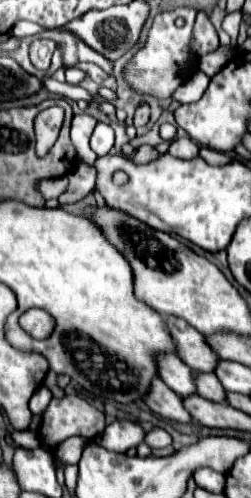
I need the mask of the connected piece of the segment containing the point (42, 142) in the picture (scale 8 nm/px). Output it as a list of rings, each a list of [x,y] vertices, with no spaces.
[[[58,106],[46,108],[36,116],[34,130],[36,130],[36,152],[38,152],[38,156],[44,156],[50,150],[50,146],[56,142],[62,120],[64,120],[64,110]]]

